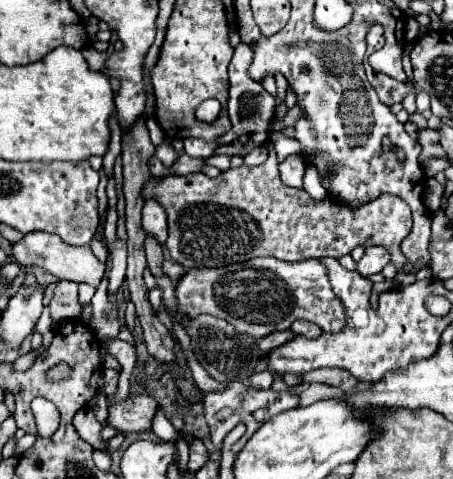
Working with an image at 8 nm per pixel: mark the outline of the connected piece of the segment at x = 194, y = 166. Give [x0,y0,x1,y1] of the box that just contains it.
[172,152,206,174]

